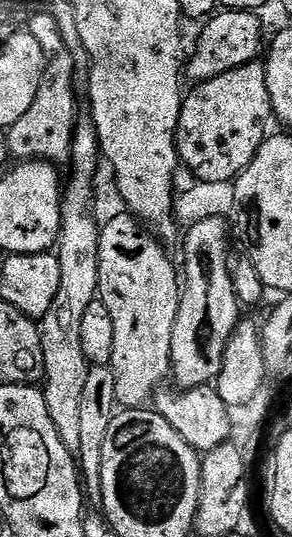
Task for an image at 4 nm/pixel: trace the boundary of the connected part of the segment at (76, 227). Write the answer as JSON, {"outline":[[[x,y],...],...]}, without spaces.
{"outline":[[[79,118],[74,126],[74,140],[70,150],[70,184],[67,182],[62,197],[62,232],[58,234],[56,254],[60,261],[60,289],[52,309],[40,321],[42,348],[44,349],[44,394],[48,405],[48,417],[60,433],[60,441],[72,453],[80,449],[80,401],[84,383],[92,366],[84,357],[84,345],[80,345],[80,324],[84,322],[84,312],[92,301],[98,298],[98,278],[100,277],[100,223],[95,218],[96,188],[94,174],[100,164],[98,134],[94,120]]]}

